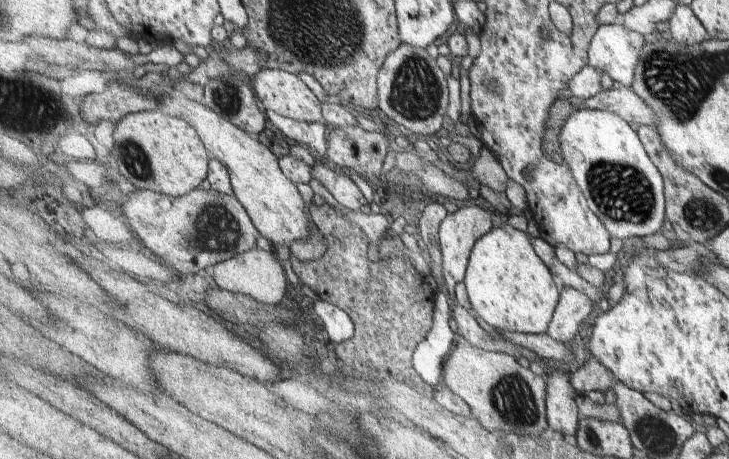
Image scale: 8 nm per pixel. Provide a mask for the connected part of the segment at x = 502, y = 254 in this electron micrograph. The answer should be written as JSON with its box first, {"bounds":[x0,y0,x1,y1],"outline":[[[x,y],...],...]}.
{"bounds":[464,207,561,334],"outline":[[[526,207],[522,210],[527,223],[525,231],[517,230],[507,222],[490,230],[480,238],[472,250],[468,273],[464,284],[471,311],[486,321],[489,325],[503,332],[521,332],[525,334],[543,334],[549,330],[553,320],[555,309],[561,300],[560,287],[551,270],[545,266],[545,262],[537,256],[529,239],[540,236],[538,225],[532,218],[532,213]]]}

